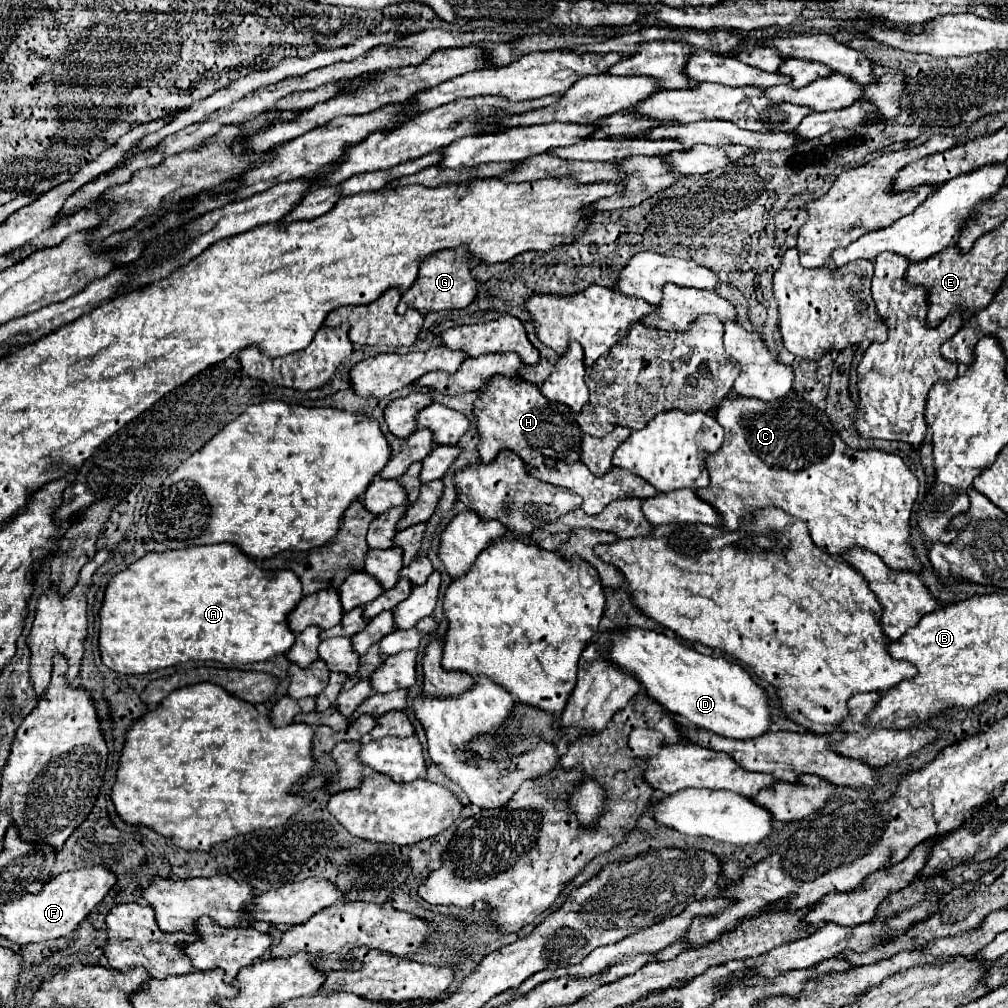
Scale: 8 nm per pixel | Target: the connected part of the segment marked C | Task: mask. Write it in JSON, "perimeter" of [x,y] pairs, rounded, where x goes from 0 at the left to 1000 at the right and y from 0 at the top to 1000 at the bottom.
{"perimeter":[[[782,391],[776,399],[752,399],[752,395],[722,393],[710,405],[708,415],[718,425],[718,438],[712,448],[700,454],[702,468],[706,470],[704,482],[690,490],[714,508],[716,520],[722,526],[732,526],[734,516],[744,514],[748,506],[770,502],[800,518],[808,540],[825,552],[831,552],[833,546],[837,548],[843,542],[855,542],[871,550],[879,562],[887,565],[913,567],[913,558],[907,554],[907,546],[901,540],[903,508],[911,493],[912,478],[893,452],[875,446],[841,444],[821,413],[788,391]]]}

